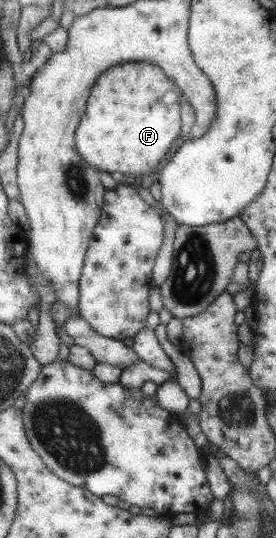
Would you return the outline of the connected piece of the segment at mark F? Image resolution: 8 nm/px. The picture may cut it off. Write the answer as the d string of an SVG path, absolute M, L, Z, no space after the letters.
M122 62L102 71L94 80L94 87L86 99L86 113L74 133L76 151L86 163L100 173L122 175L128 180L132 175L146 175L158 165L170 143L180 129L180 91L174 82L157 66L148 62Z

